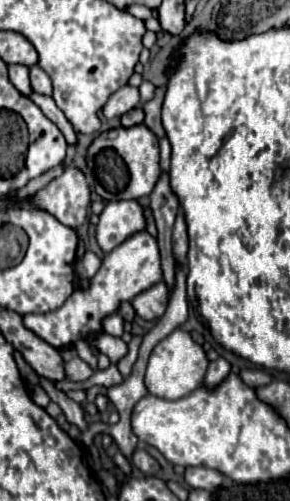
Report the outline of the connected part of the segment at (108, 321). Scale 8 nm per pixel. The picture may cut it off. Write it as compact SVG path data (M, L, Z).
M110 313L102 319L102 329L108 333L108 335L116 335L120 337L122 335L122 323L124 319L118 315L118 313Z

